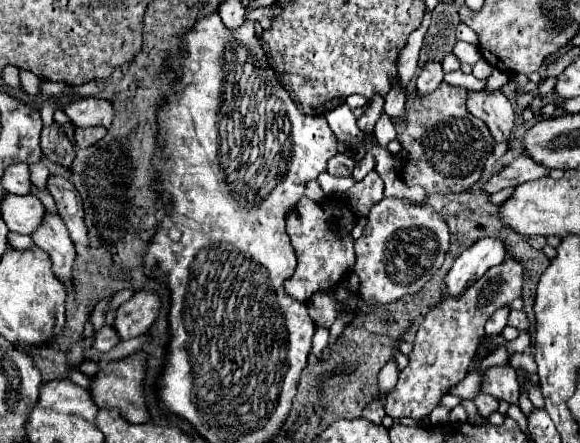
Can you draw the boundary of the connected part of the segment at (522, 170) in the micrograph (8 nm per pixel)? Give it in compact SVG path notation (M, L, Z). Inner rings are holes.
M520 155L504 171L492 175L490 181L484 185L484 191L496 193L496 191L506 189L506 187L516 187L516 185L522 185L522 183L532 181L532 179L548 177L550 171L552 171L550 167L544 167L544 165L536 163L530 155Z

